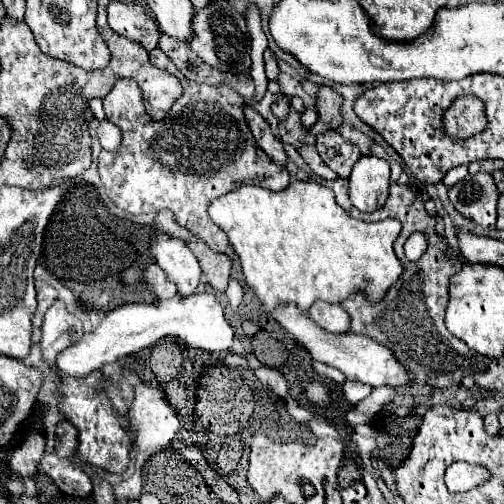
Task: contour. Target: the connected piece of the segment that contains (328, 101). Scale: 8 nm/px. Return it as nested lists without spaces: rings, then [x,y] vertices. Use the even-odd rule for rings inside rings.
[[[318,85],[316,111],[318,121],[308,129],[310,135],[316,137],[318,133],[324,133],[328,129],[338,129],[342,125],[342,95],[328,85]]]

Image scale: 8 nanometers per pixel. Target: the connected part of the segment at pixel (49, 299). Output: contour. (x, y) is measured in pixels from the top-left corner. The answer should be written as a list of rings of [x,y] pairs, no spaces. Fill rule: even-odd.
[[[36,281],[36,291],[38,291],[38,309],[36,309],[34,317],[32,317],[32,323],[36,327],[40,327],[42,321],[44,321],[44,313],[58,299],[58,291],[54,287],[50,287],[48,283],[44,283],[44,281]]]

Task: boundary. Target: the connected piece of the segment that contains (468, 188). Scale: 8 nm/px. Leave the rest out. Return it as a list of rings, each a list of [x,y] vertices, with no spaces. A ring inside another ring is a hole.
[[[468,173],[448,191],[448,197],[454,209],[474,225],[486,231],[496,229],[498,189],[490,173]]]

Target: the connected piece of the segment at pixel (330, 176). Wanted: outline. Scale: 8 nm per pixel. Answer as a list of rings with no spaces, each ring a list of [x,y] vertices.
[[[304,145],[298,149],[298,153],[302,155],[302,159],[308,163],[308,167],[322,179],[328,179],[328,181],[334,181],[338,179],[338,175],[334,171],[330,171],[330,167],[326,167],[326,163],[320,159],[318,151],[312,147],[312,145]]]

